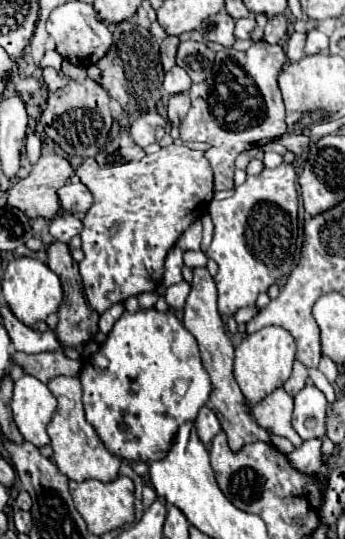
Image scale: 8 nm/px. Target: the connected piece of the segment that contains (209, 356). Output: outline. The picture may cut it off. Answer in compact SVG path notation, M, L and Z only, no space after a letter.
M196 268L194 270L194 280L192 280L192 290L190 290L188 300L184 304L182 322L194 334L194 338L198 342L198 348L200 348L202 364L204 364L206 372L210 374L210 380L212 380L212 392L210 392L210 398L208 398L206 406L218 414L218 420L222 424L222 430L228 436L228 444L232 446L232 450L240 450L248 442L256 442L256 440L270 442L270 438L268 438L266 430L260 428L256 424L256 420L248 416L248 410L242 402L244 396L242 396L242 392L240 392L240 388L234 380L234 374L232 374L234 348L232 348L232 342L226 334L220 312L216 308L216 298L218 298L218 290L216 290L216 284L214 284L212 276L208 274L208 270L206 268Z

